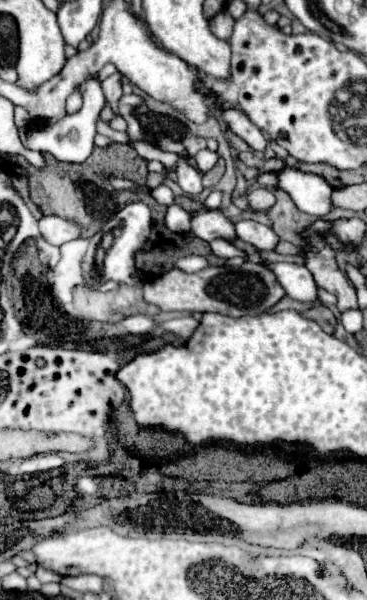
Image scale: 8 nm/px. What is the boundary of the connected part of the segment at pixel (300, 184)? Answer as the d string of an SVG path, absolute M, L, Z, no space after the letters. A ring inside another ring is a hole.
M282 168L282 172L276 172L276 176L278 176L278 186L290 194L300 212L322 218L332 208L330 202L332 190L330 184L322 180L322 176L308 174L296 168Z

